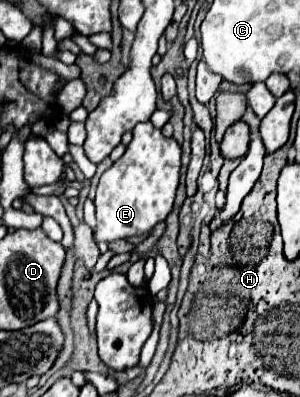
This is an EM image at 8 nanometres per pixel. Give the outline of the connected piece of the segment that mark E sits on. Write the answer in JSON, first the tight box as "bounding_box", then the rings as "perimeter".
{"bounding_box":[95,121,181,243],"perimeter":[[[149,121],[133,129],[133,141],[119,161],[115,161],[99,179],[95,207],[97,227],[95,243],[113,243],[129,237],[147,235],[155,223],[163,221],[175,199],[181,169],[181,147],[175,139],[167,139]]]}

